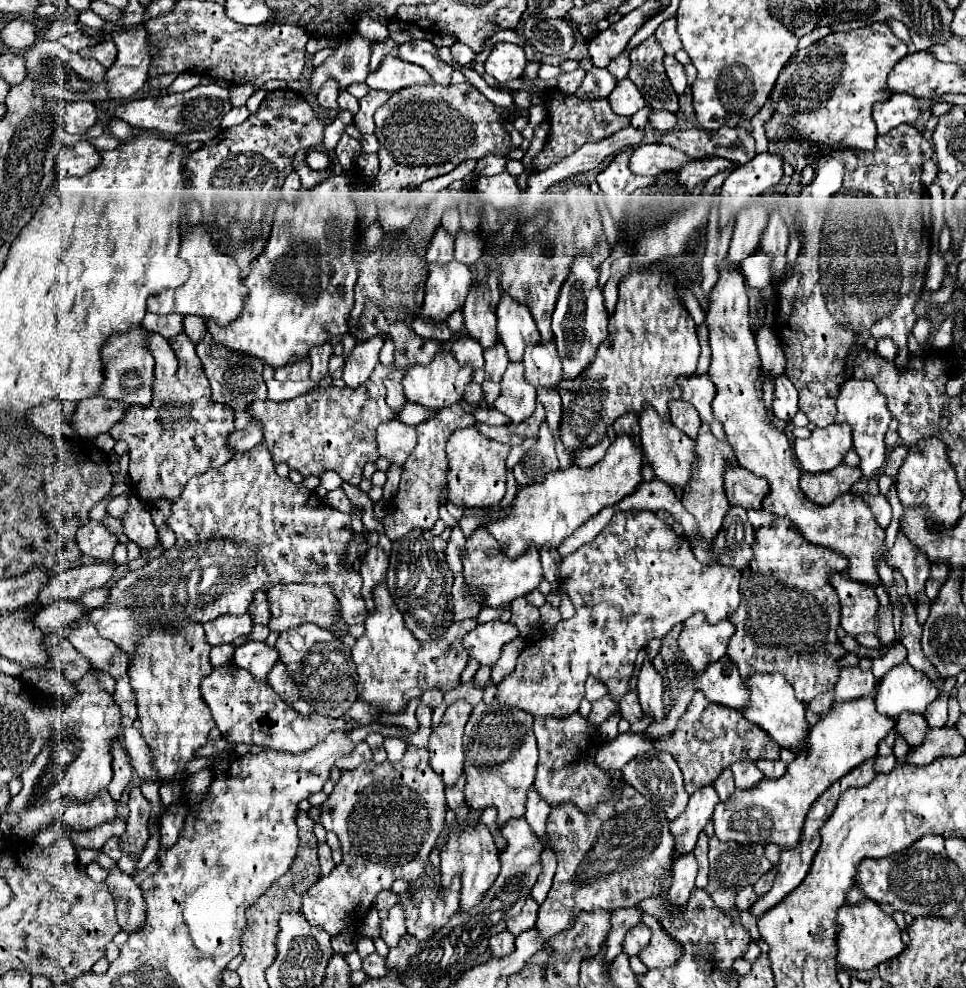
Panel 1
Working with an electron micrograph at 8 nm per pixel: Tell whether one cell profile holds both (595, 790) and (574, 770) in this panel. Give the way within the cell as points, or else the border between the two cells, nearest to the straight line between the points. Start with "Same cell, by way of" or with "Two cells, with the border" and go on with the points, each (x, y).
Same cell, by way of (588, 776)

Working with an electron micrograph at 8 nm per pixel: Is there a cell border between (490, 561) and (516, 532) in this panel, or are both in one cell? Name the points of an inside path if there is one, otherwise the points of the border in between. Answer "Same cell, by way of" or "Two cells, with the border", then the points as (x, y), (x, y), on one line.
Two cells, with the border (502, 555), (509, 559), (521, 558), (521, 555), (528, 551), (530, 544), (534, 544), (539, 550)

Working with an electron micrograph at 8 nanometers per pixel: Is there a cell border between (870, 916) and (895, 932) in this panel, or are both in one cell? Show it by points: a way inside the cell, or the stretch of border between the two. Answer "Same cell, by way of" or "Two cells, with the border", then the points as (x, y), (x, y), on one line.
Same cell, by way of (881, 930)

